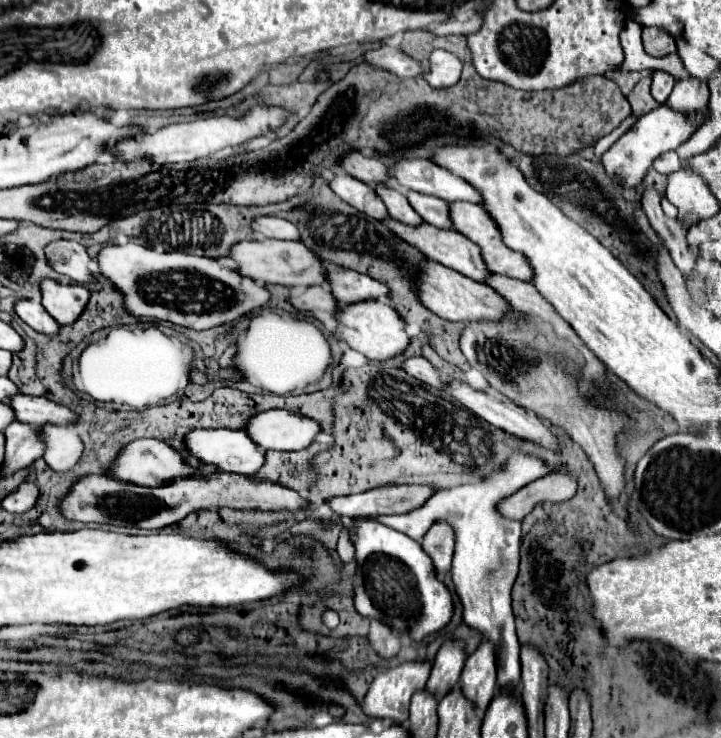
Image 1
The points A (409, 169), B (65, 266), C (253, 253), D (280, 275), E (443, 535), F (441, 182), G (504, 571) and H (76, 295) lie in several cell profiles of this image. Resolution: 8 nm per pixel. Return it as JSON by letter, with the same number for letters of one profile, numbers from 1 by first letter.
{"A":1,"B":2,"C":3,"D":3,"E":4,"F":1,"G":5,"H":6}

